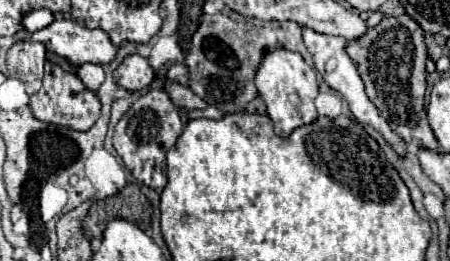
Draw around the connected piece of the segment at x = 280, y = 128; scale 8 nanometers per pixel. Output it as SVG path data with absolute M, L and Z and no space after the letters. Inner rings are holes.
M285 49L267 53L255 75L255 85L259 89L261 99L267 105L267 115L273 119L275 133L279 137L285 139L293 133L293 129L309 125L319 117L315 109L315 97L317 97L315 71L303 61L299 53L285 51Z

